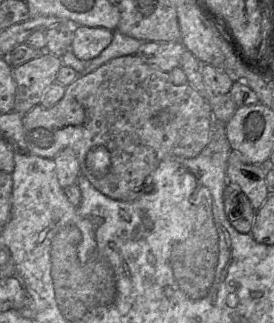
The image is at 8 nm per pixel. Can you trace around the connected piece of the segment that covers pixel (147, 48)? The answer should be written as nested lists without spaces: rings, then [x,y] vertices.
[[[147,41],[142,43],[135,55],[155,68],[170,72],[180,67],[180,59],[184,51],[186,48],[181,41]]]

